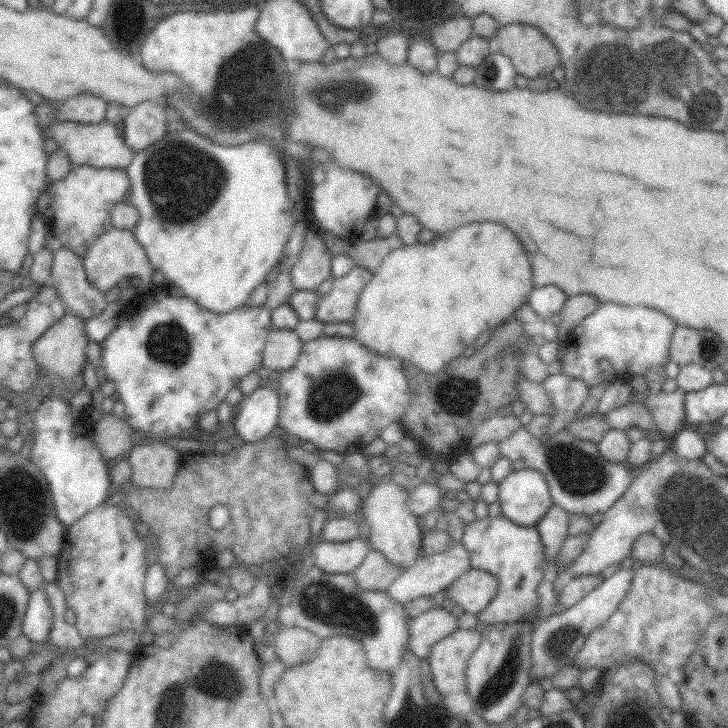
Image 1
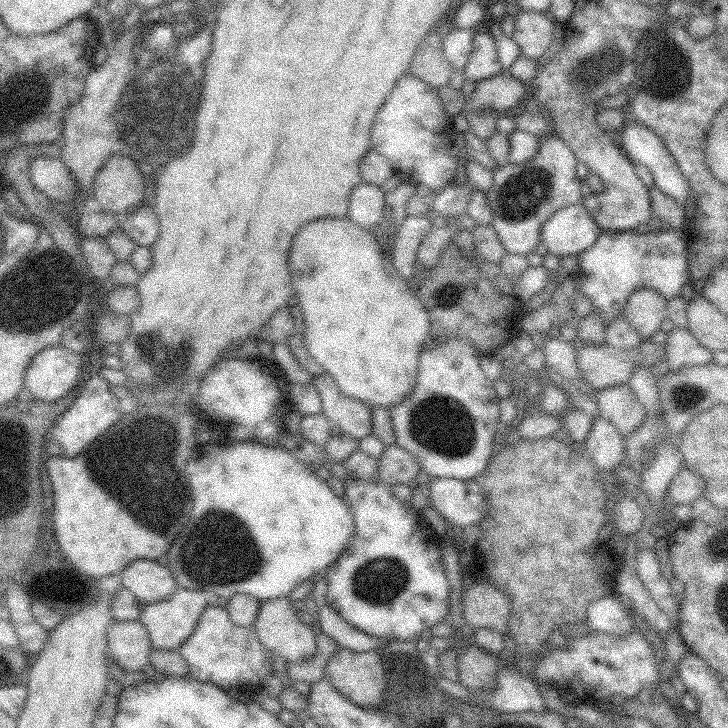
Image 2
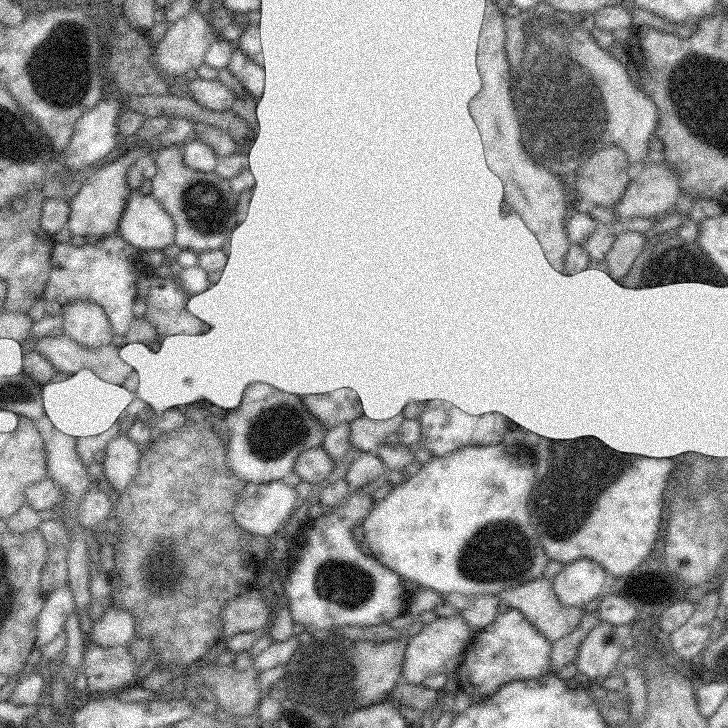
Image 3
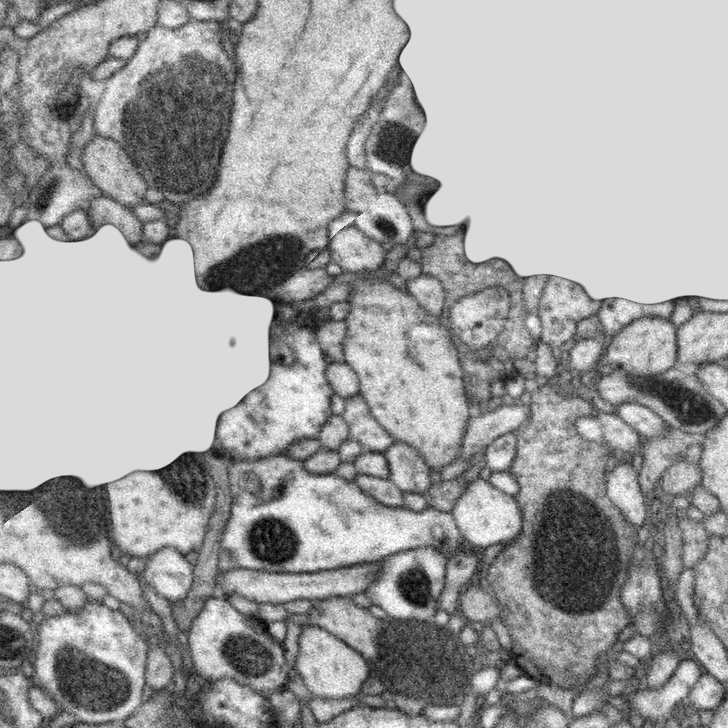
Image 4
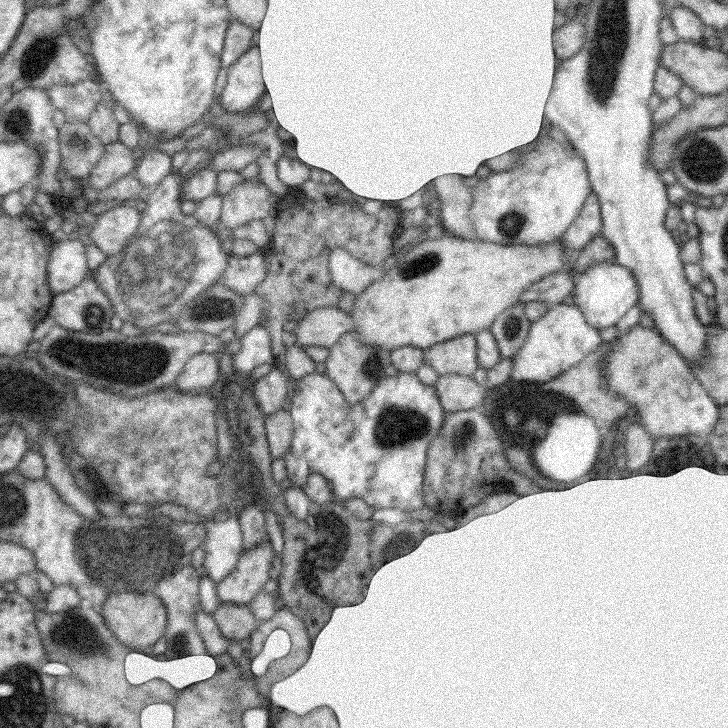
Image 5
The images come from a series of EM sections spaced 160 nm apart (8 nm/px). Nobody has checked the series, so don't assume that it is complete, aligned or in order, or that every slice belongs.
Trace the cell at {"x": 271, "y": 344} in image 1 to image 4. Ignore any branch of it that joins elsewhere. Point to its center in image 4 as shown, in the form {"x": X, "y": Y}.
{"x": 483, "y": 430}

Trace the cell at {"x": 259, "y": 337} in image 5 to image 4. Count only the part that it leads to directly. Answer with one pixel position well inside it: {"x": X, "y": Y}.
{"x": 379, "y": 214}

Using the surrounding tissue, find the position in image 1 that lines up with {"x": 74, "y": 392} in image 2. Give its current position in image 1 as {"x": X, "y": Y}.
{"x": 325, "y": 30}

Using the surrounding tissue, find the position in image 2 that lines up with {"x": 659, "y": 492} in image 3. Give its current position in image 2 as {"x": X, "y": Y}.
{"x": 68, "y": 492}

